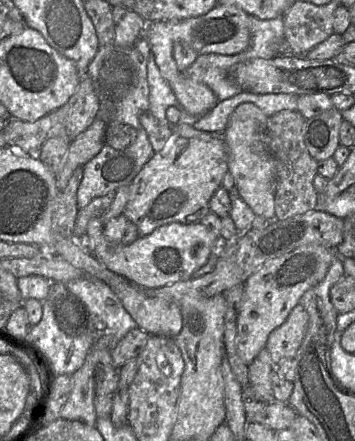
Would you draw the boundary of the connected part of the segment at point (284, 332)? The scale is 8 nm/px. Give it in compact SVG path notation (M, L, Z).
M297 304L285 322L270 333L266 348L274 366L283 360L294 359L305 335L308 320L303 306Z

